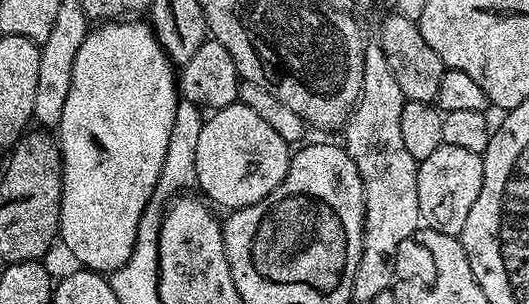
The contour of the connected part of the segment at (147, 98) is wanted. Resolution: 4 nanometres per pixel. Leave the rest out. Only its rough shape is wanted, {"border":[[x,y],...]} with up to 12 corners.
{"border":[[144,19],[78,47],[59,240],[130,259],[178,73]]}

